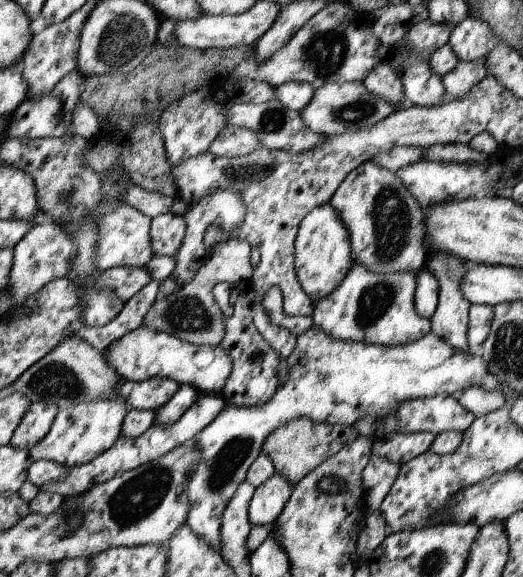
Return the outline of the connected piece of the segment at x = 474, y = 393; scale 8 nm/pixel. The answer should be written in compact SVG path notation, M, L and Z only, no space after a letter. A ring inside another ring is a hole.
M481 386L466 388L460 395L456 395L458 402L466 411L480 417L495 409L506 406L506 398L501 391L488 391Z

